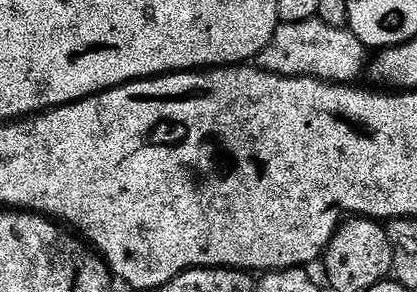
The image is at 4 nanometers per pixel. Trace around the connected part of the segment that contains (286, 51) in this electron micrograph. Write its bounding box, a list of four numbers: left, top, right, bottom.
[256,18,368,85]

